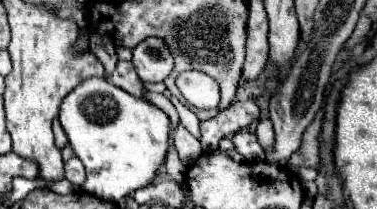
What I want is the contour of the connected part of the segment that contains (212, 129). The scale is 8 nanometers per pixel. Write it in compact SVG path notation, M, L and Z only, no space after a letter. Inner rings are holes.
M234 101L226 111L220 111L216 117L200 123L200 143L204 151L218 149L222 137L234 135L240 129L246 129L252 121L258 119L258 107L254 101Z

